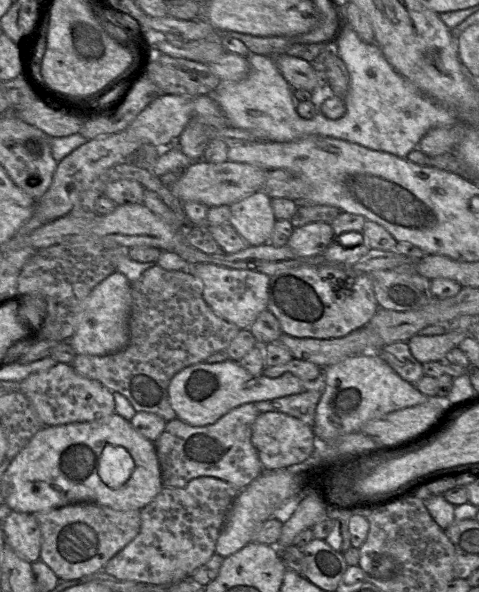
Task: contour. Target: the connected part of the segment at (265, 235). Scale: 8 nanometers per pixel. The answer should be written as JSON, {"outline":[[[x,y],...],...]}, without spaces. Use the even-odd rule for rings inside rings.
{"outline":[[[258,191],[230,206],[230,224],[248,246],[269,243],[276,221],[271,198]]]}

